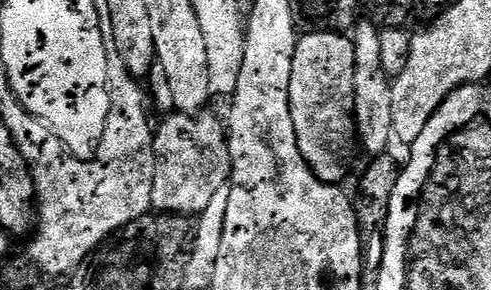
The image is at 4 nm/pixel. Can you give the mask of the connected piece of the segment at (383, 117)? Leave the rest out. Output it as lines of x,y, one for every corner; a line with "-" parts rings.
359,20
352,29
356,67
354,68
354,123
360,145
367,149
367,154
383,154
392,142
394,124
392,123
392,95
390,94
391,78
384,71
380,59
379,26
370,21

